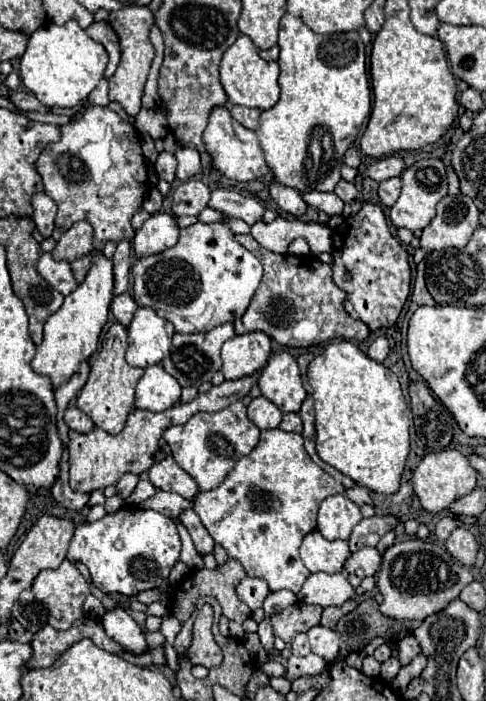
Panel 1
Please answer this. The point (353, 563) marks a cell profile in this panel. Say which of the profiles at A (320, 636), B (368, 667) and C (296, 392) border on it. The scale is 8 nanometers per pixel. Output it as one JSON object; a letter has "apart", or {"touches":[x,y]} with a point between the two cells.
{"A":"apart","B":"apart","C":"apart"}

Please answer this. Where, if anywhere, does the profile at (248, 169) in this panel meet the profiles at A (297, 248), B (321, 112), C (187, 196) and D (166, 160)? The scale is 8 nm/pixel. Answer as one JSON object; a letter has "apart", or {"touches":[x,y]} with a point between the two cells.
{"A":"apart","B":{"touches":[263,151]},"C":"apart","D":"apart"}

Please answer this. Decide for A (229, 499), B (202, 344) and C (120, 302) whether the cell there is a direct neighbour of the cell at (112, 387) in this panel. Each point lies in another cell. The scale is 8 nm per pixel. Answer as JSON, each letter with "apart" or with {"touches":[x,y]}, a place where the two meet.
{"A":"apart","B":"apart","C":{"touches":[121,324]}}

